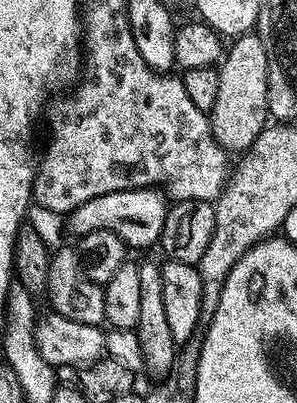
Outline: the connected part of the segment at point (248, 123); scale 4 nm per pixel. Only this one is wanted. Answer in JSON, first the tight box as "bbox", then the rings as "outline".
{"bbox":[208,34,271,153],"outline":[[[260,34],[238,35],[228,44],[219,63],[219,93],[215,97],[213,110],[208,112],[209,128],[213,130],[215,141],[227,153],[244,153],[261,136],[270,122],[268,101],[269,67],[271,60],[265,52],[265,40]]]}

